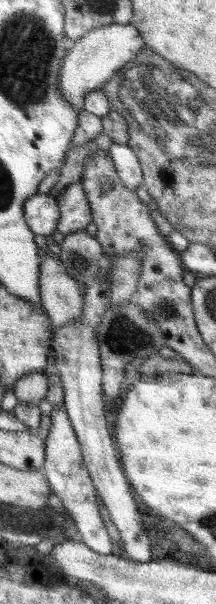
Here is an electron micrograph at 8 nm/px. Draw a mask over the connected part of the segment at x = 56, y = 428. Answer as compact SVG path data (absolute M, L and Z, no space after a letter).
M66 407L53 408L50 418L51 427L44 444L45 461L41 471L48 481L51 492L63 501L63 507L77 526L79 540L97 554L112 554L114 545L105 525L103 525L103 519L97 505L96 490L82 460L80 445L71 420L69 420Z

